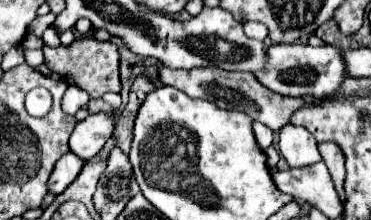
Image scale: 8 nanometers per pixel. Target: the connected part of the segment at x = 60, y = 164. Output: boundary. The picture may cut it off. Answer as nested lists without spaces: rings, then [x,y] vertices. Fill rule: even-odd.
[[[74,153],[62,155],[56,161],[54,171],[48,179],[48,193],[54,193],[54,195],[62,193],[74,181],[74,177],[80,173],[82,165],[84,165],[84,161],[80,161],[80,157],[76,157]]]

